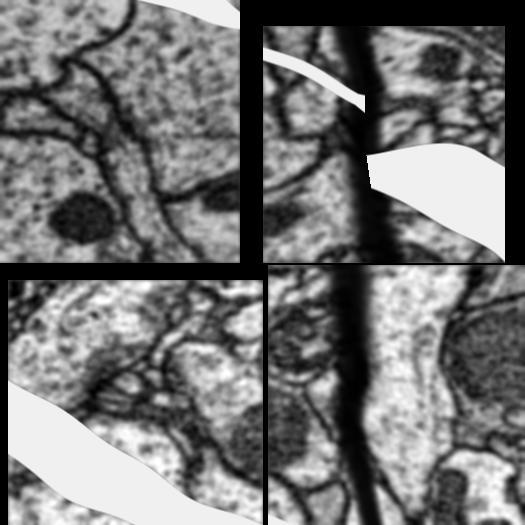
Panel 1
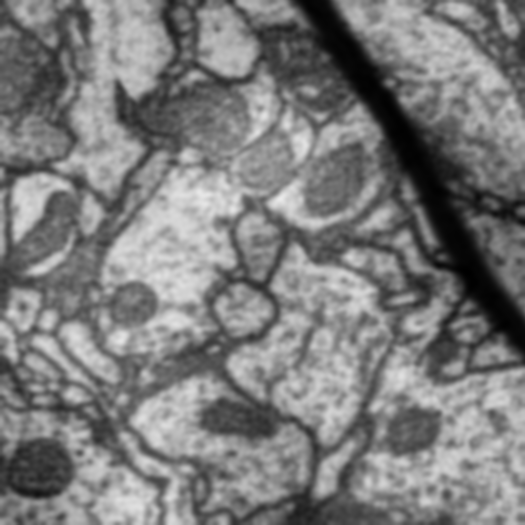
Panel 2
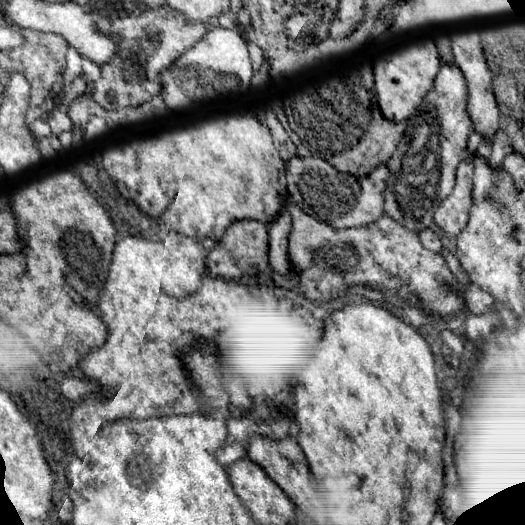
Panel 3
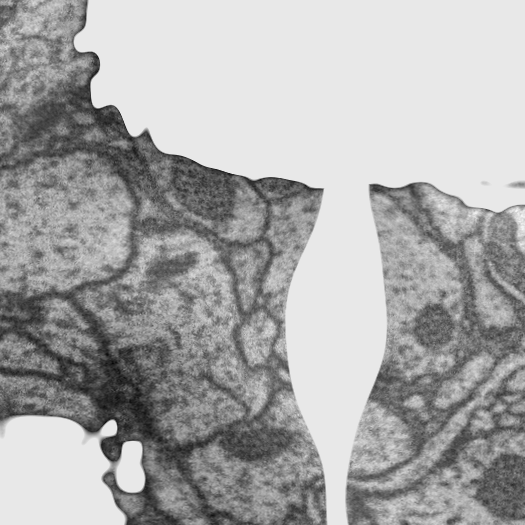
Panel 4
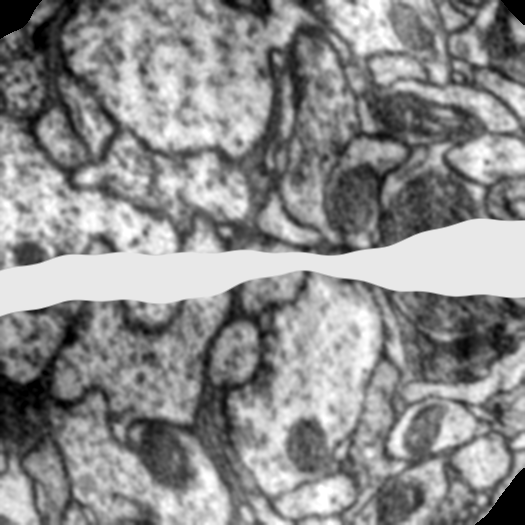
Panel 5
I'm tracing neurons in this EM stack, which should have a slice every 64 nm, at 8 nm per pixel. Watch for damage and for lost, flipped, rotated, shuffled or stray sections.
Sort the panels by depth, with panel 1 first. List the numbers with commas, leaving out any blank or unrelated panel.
1, 4, 2, 3, 5

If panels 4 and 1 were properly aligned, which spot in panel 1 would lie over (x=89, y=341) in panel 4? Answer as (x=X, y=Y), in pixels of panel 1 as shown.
(x=95, y=101)

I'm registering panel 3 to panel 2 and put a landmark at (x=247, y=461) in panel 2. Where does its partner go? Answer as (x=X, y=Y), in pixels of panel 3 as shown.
(x=57, y=299)

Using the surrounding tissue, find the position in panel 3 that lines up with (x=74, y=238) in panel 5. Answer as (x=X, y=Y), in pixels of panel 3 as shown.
(x=175, y=432)

